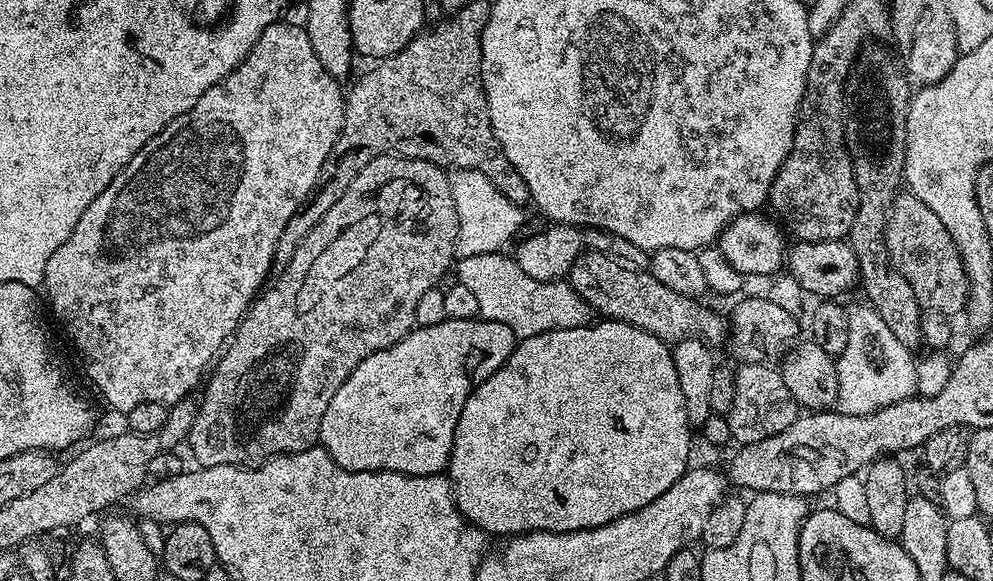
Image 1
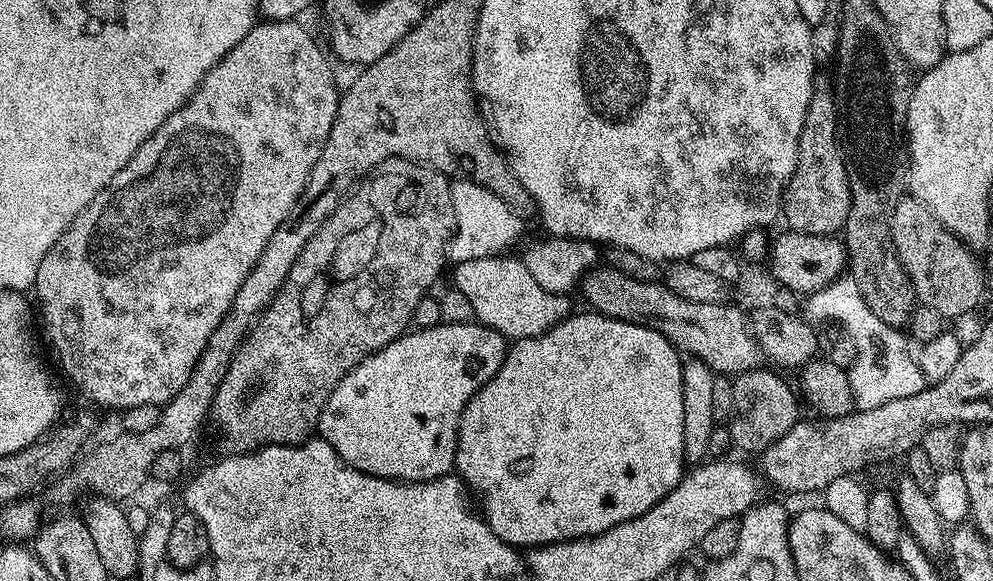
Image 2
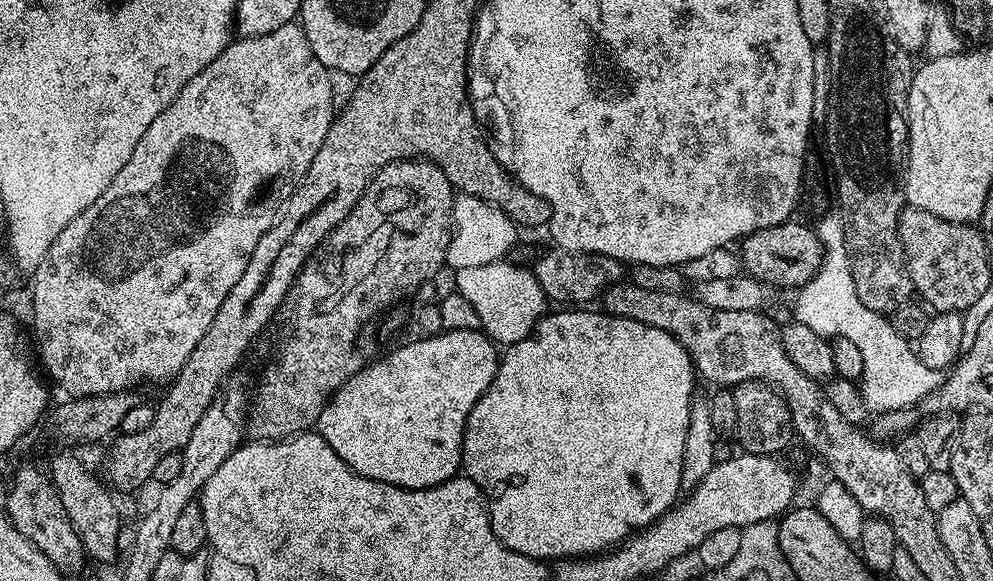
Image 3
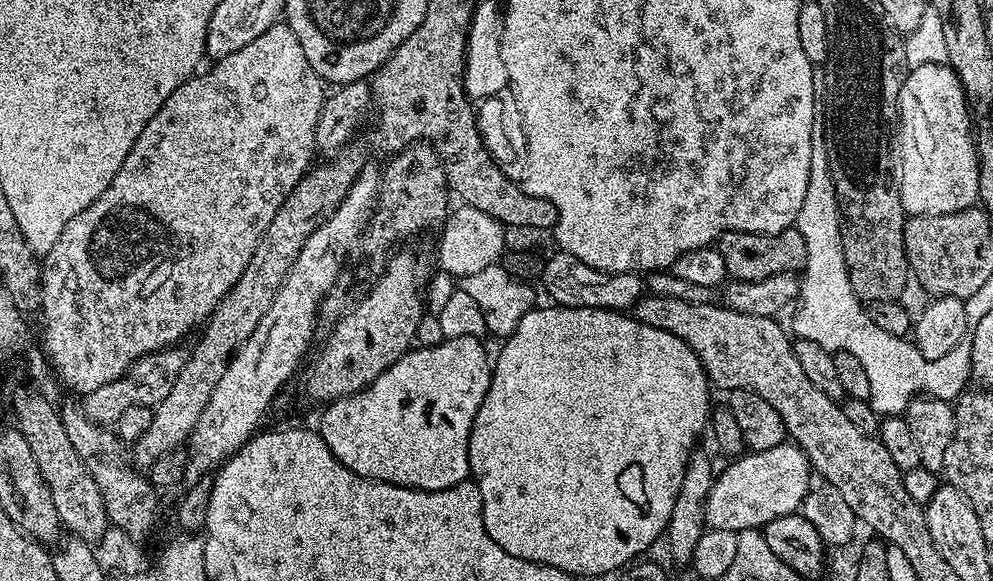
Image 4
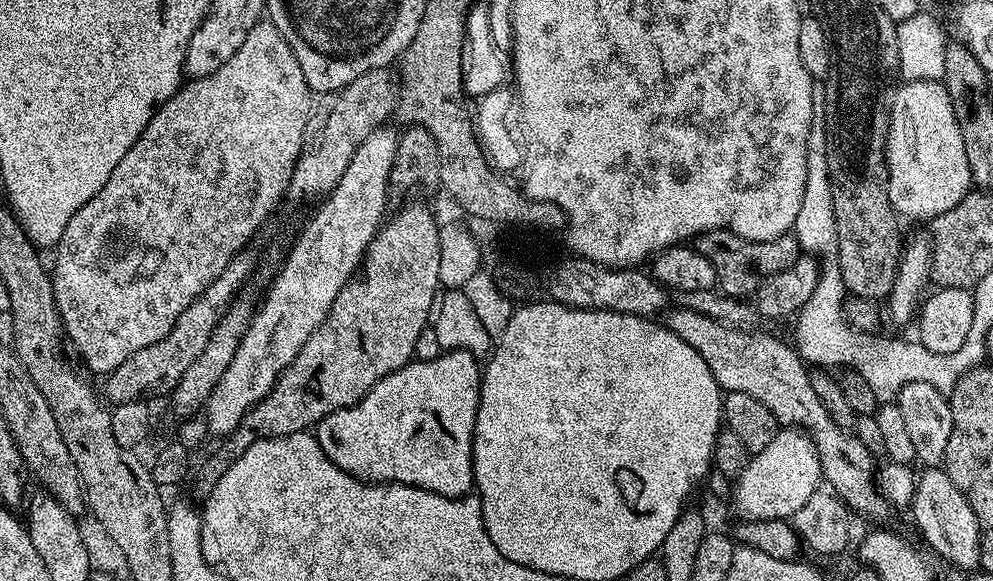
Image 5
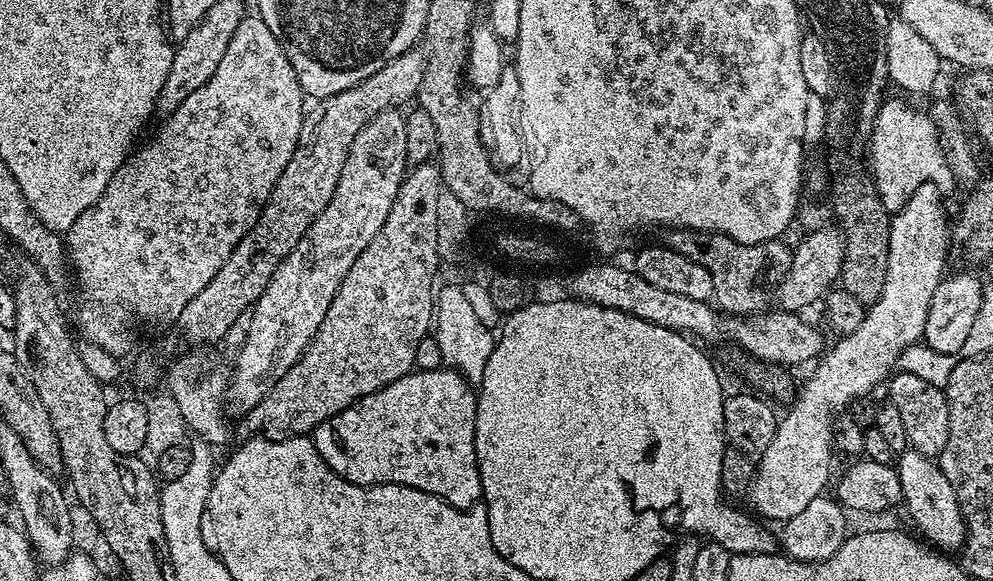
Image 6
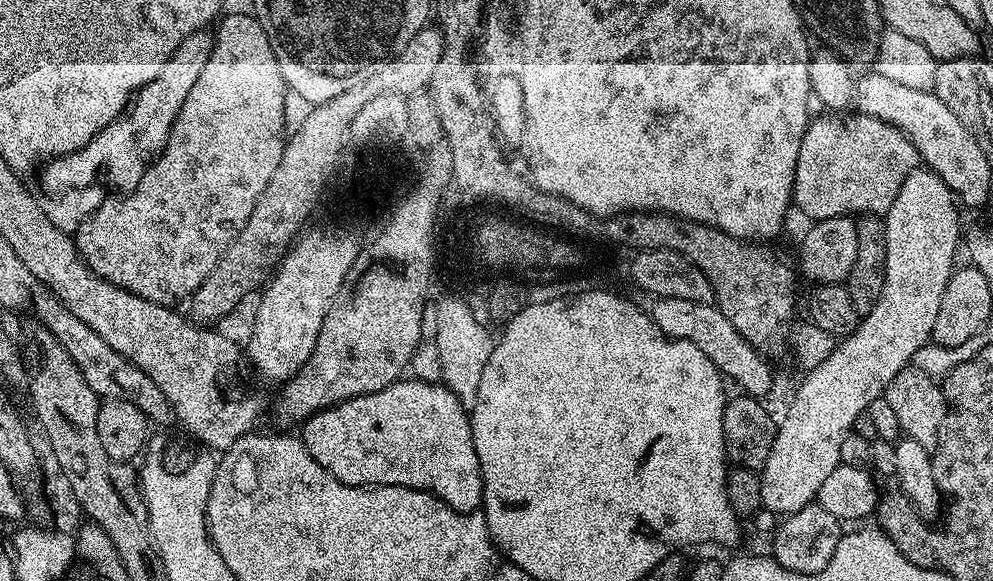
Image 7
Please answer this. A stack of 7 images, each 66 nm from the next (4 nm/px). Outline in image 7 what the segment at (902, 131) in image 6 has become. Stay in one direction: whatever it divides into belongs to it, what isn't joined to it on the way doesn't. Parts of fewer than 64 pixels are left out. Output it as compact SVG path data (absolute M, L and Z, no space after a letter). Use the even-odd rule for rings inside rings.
M824 114L828 116L820 116L809 119L808 129L802 138L802 150L798 150L798 166L794 170L794 186L792 187L792 203L804 216L809 216L809 221L825 220L826 218L838 218L839 216L855 217L856 212L864 212L860 214L886 214L890 210L890 206L894 202L894 198L898 194L898 190L902 190L902 182L909 176L911 172L915 172L921 163L922 157L916 152L916 147L906 138L904 132L900 132L892 124L882 122L873 116L862 116L859 114Z

